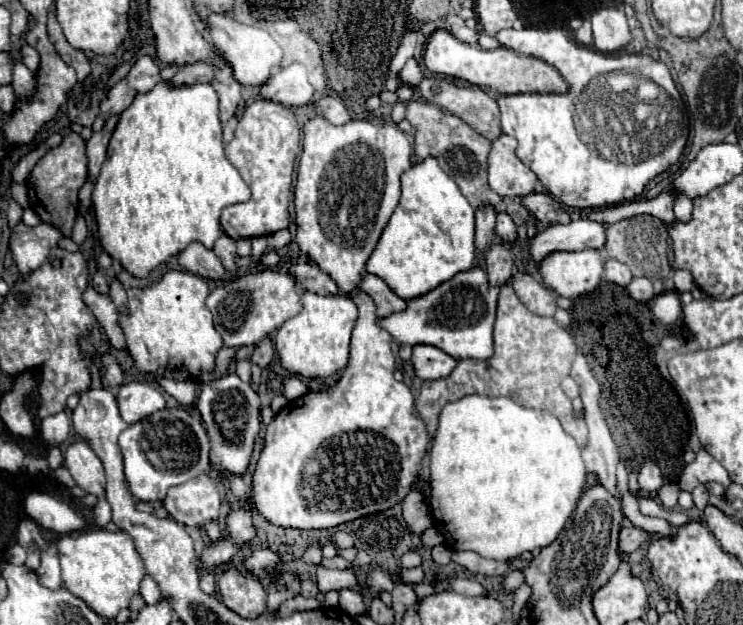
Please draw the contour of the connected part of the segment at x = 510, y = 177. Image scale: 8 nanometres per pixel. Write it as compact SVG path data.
M500 135L492 143L488 159L488 179L490 187L504 197L524 197L534 191L536 175L516 157L516 139L510 135Z

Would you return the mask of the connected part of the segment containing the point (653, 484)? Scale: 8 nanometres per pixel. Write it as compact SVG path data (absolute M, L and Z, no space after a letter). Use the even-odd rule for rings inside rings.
M650 457L644 459L644 463L642 463L640 471L638 471L638 483L646 491L658 491L662 487L662 483L664 483L658 463L652 461Z

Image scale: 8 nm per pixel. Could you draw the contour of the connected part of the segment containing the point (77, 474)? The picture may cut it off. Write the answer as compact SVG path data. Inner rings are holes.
M86 441L72 443L64 453L64 463L78 487L96 497L104 497L104 467Z

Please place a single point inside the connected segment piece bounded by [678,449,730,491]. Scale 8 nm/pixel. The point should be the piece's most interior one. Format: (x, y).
(703, 468)

